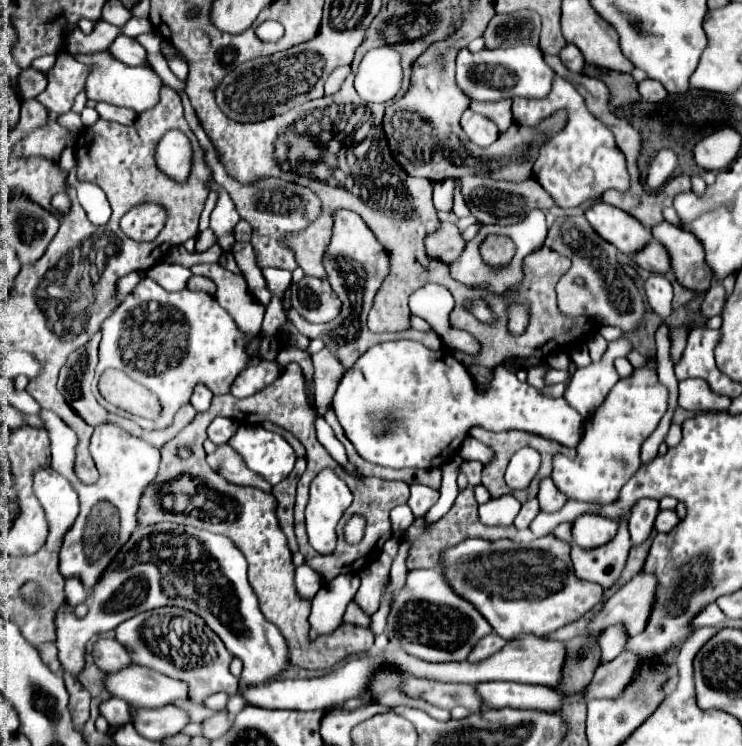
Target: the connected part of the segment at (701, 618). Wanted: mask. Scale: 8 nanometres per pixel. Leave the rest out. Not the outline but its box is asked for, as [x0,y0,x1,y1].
[691,603,725,629]

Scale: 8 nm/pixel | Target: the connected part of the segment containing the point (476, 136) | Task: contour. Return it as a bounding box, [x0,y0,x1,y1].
[461,109,499,147]

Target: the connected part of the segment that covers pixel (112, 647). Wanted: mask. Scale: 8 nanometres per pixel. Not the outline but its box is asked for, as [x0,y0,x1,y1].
[91,637,131,673]

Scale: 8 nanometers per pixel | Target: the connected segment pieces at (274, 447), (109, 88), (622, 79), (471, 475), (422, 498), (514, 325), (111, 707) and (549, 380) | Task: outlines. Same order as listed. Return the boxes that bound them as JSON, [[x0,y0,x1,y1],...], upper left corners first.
[[229,425,295,485],[75,51,163,113],[603,71,639,107],[459,461,483,487],[407,485,439,517],[509,305,527,333],[99,697,129,727],[545,368,571,385]]

